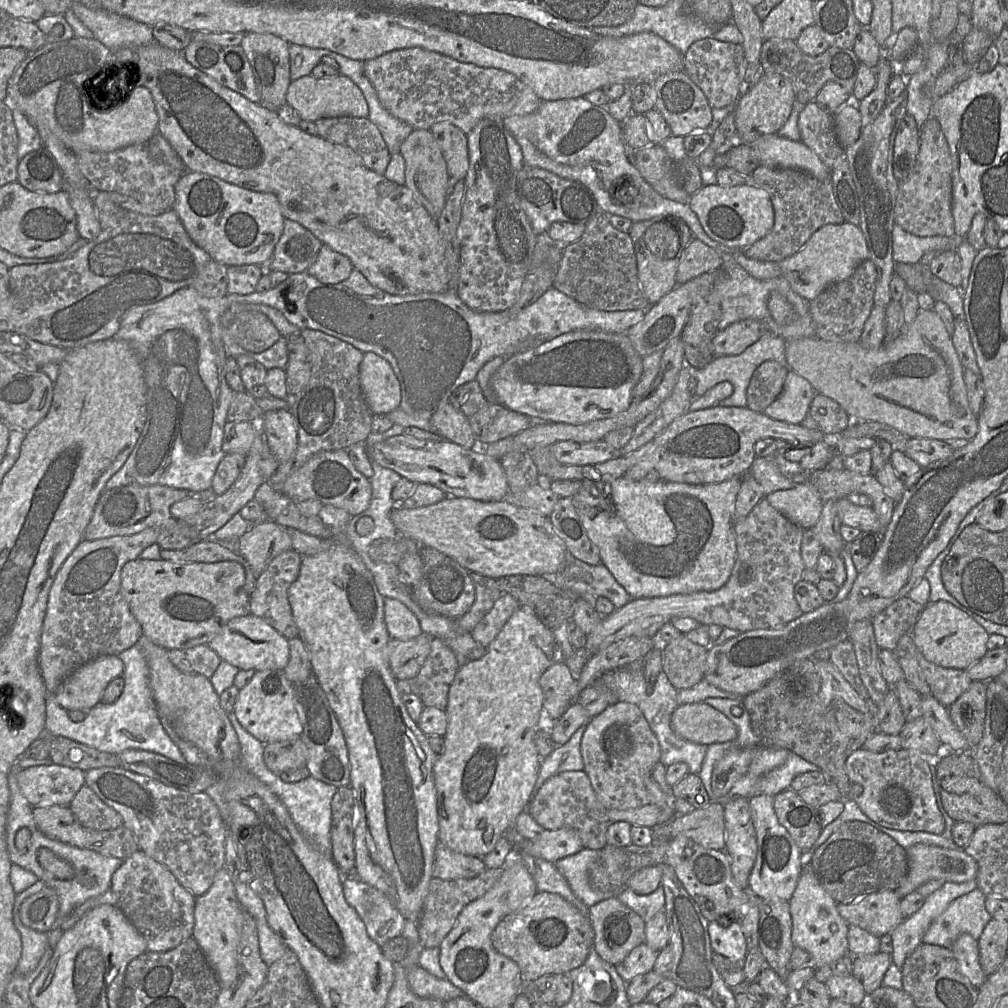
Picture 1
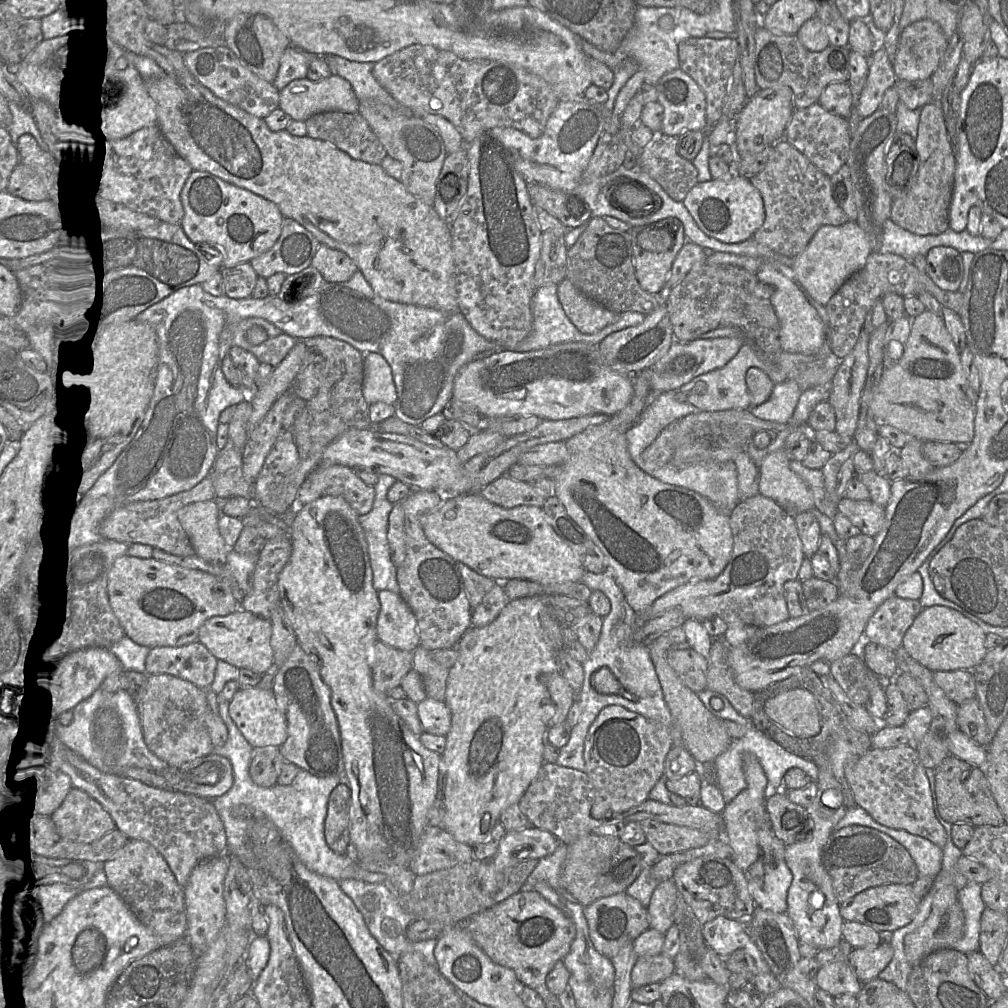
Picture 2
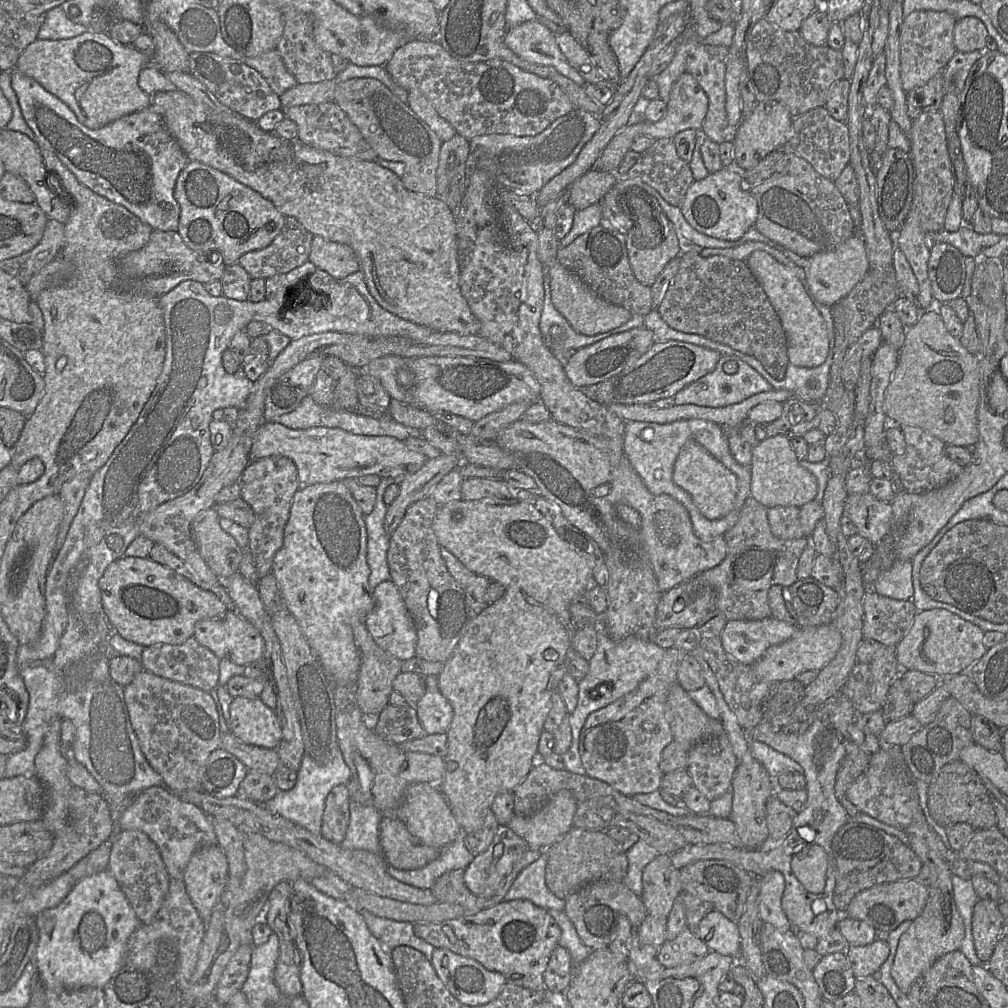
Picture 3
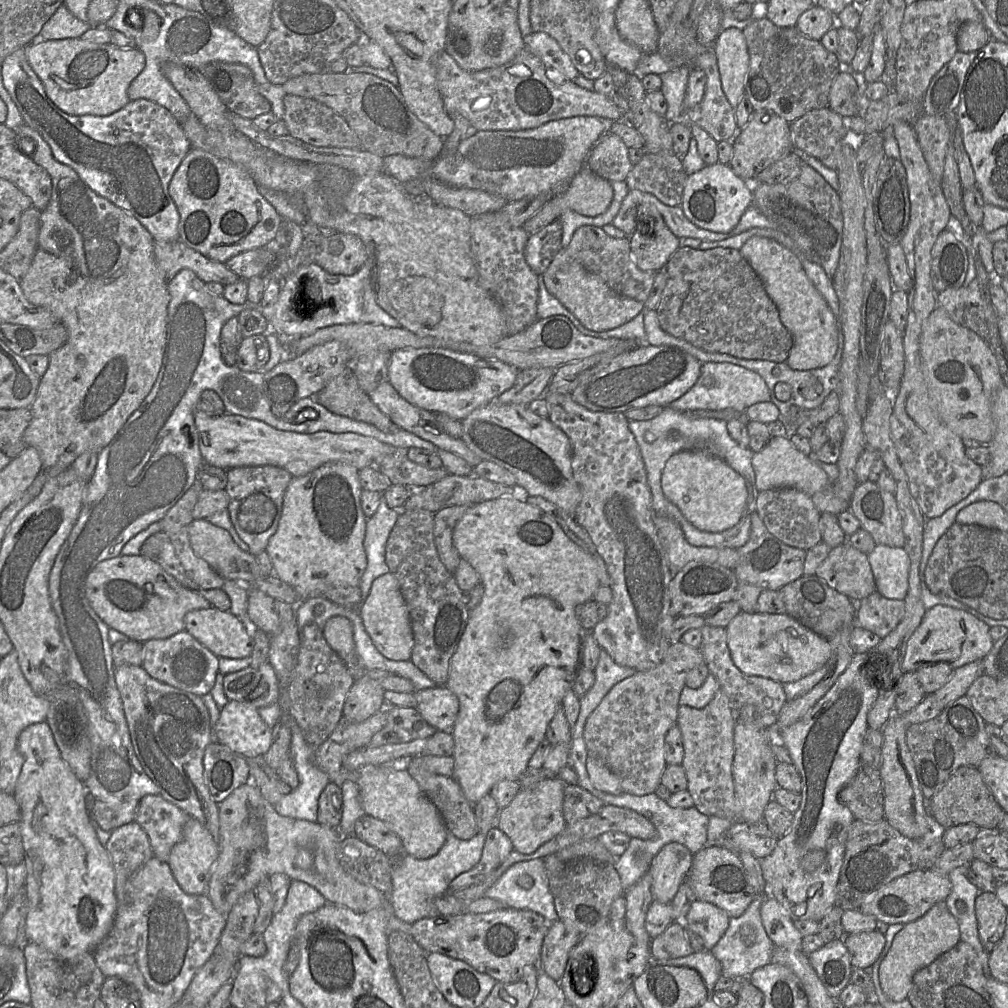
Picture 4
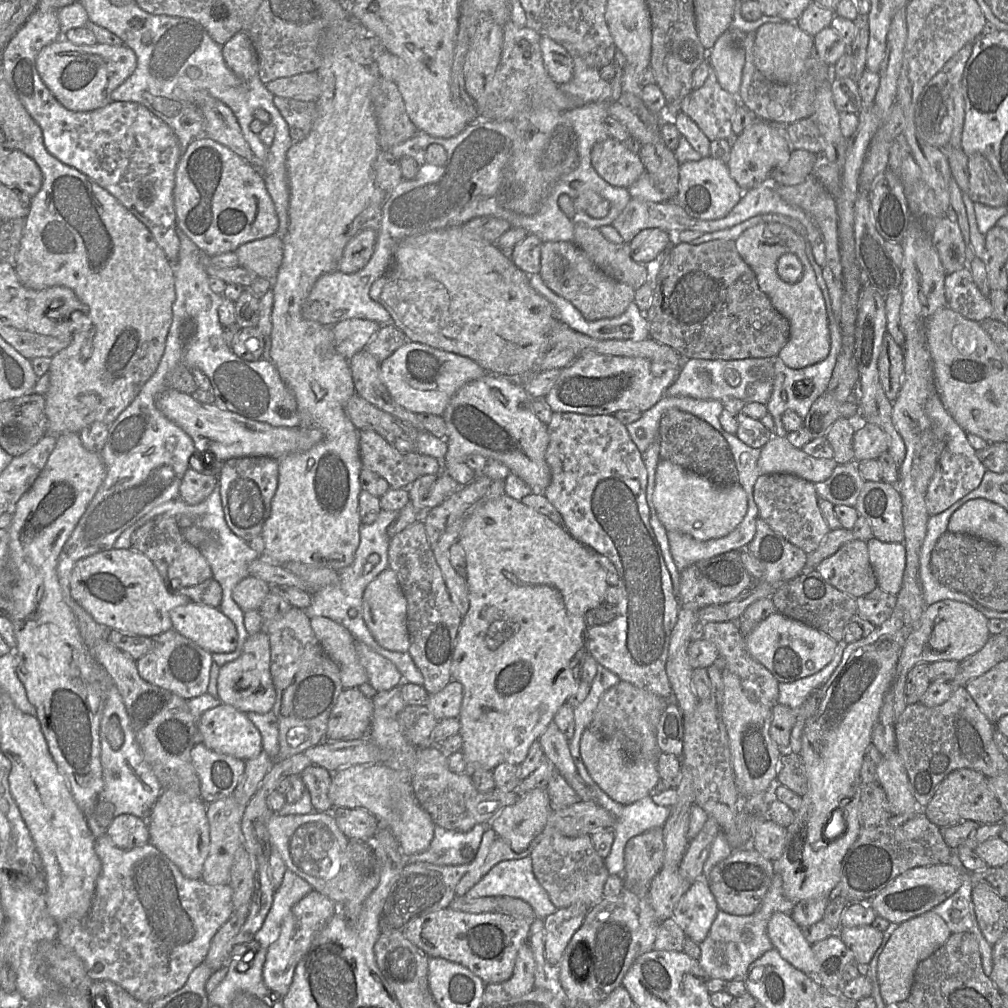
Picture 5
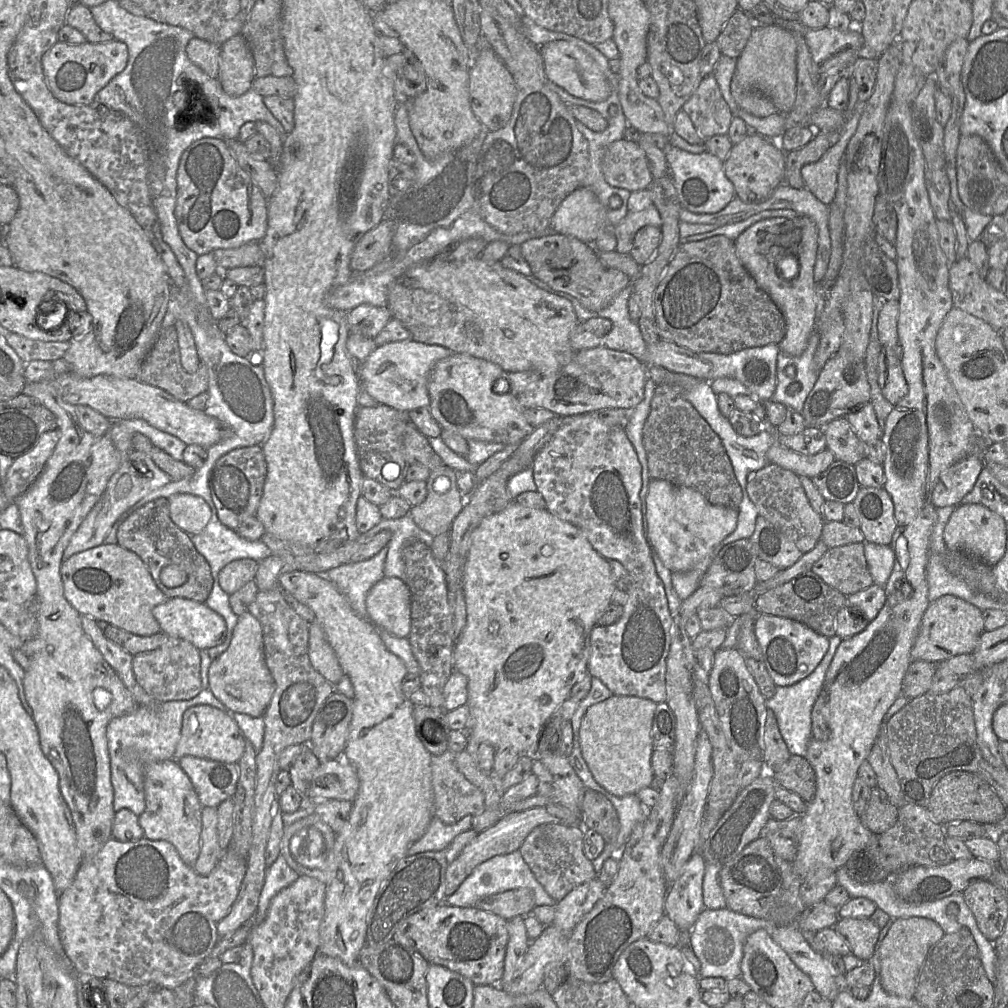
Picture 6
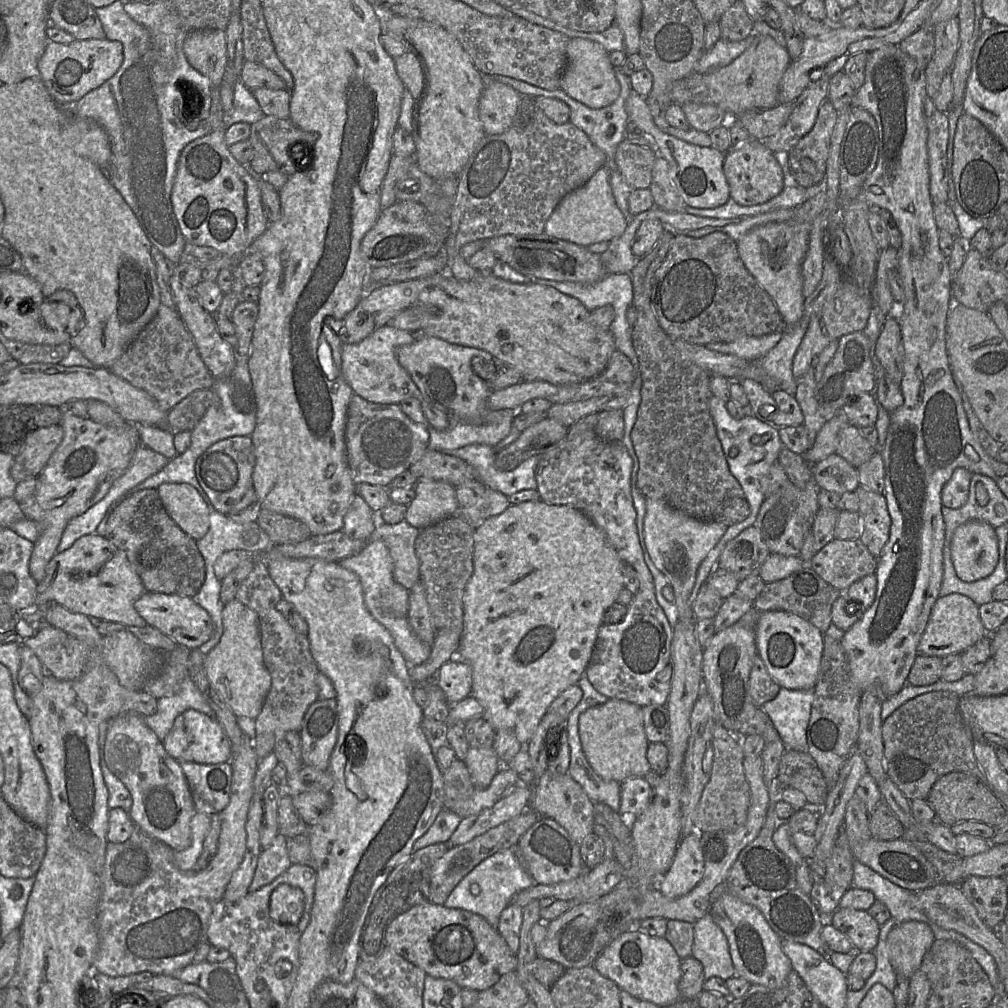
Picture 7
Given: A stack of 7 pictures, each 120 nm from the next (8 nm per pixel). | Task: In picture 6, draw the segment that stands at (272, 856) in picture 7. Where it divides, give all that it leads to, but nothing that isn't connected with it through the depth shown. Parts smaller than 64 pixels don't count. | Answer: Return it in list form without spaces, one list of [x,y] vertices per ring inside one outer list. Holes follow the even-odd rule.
[[[282,854],[267,867],[258,907],[251,917],[252,926],[260,924],[265,919],[271,899],[298,877],[299,874],[288,865]]]

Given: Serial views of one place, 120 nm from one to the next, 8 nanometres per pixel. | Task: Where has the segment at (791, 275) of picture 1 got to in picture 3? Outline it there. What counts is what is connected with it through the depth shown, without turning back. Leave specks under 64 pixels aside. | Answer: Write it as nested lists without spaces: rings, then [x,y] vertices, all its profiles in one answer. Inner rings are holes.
[[[859,232],[831,250],[816,253],[809,258],[805,269],[808,287],[814,298],[831,307],[844,298],[864,277],[869,269],[864,240]]]

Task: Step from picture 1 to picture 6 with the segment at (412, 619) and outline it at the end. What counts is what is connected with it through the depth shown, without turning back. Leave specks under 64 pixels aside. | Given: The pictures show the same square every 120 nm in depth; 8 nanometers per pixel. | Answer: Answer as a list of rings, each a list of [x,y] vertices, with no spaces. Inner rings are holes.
[[[384,576],[366,596],[366,609],[372,624],[399,638],[409,635],[410,607],[409,587],[400,578]]]

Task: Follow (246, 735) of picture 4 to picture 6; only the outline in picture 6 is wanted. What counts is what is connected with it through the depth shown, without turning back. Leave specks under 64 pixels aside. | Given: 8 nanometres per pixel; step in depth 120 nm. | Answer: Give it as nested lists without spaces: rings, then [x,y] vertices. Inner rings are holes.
[[[197,705],[188,708],[183,714],[174,759],[190,755],[223,763],[237,763],[244,753],[245,745],[246,738],[229,711],[210,705]]]

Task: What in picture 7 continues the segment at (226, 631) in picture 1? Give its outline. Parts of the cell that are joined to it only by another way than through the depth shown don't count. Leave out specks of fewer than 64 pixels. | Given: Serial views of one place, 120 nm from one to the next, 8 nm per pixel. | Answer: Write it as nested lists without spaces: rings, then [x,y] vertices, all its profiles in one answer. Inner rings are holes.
[[[146,592],[135,602],[134,607],[148,626],[156,628],[178,646],[191,650],[198,649],[207,642],[215,630],[208,612],[189,597]]]

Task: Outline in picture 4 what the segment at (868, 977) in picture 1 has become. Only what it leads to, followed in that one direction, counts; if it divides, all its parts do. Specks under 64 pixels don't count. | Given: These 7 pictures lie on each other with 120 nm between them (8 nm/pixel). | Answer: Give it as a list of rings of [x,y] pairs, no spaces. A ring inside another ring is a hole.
[[[874,930],[846,934],[843,942],[849,952],[853,968],[864,970],[871,967],[885,946],[885,936]]]

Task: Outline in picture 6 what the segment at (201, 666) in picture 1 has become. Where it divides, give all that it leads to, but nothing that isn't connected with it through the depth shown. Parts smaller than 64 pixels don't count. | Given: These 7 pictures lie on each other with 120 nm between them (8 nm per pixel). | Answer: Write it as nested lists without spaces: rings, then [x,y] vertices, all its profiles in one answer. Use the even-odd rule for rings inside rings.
[[[169,637],[158,649],[133,656],[132,667],[137,683],[157,702],[190,700],[203,689],[200,650],[179,638]]]

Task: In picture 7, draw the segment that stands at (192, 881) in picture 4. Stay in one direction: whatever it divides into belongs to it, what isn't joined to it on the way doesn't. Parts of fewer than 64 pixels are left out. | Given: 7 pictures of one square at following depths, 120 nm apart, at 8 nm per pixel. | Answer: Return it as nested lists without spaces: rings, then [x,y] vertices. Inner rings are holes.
[[[126,713],[108,723],[103,757],[108,769],[123,782],[132,797],[129,816],[136,826],[153,839],[165,843],[174,851],[187,849],[192,842],[190,821],[195,810],[191,791],[182,769],[175,759],[165,751],[162,742],[146,725],[144,717]]]

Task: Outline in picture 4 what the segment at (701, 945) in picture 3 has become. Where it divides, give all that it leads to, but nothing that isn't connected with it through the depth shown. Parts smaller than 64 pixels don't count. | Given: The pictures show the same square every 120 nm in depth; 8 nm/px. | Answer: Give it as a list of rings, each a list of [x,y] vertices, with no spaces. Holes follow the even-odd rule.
[[[682,921],[672,922],[663,933],[651,940],[650,953],[654,960],[668,960],[694,953]]]

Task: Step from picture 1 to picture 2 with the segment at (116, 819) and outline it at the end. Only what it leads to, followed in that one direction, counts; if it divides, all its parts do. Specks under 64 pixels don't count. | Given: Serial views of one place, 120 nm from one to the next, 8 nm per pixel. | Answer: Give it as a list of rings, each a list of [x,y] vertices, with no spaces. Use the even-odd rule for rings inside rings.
[[[72,788],[55,812],[61,834],[71,841],[88,844],[116,828],[111,815],[85,791]]]

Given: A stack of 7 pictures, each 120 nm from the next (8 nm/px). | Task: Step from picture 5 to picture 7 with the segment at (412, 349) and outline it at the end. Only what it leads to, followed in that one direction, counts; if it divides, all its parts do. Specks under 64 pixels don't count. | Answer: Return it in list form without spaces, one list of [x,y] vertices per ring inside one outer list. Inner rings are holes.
[[[387,324],[376,328],[373,333],[357,344],[344,343],[341,373],[354,394],[369,402],[379,404],[399,405],[408,397],[419,398],[421,392],[396,357],[396,351],[399,347],[411,344],[415,340],[415,334]]]

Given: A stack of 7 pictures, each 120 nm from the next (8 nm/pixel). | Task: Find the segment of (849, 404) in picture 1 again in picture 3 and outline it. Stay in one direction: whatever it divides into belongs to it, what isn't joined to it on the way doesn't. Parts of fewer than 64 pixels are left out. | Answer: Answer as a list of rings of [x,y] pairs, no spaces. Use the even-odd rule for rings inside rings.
[[[924,310],[911,326],[906,326],[904,344],[899,350],[897,367],[885,393],[884,414],[897,426],[915,426],[946,445],[967,447],[978,441],[977,407],[979,401],[980,361],[953,337],[937,311]]]

